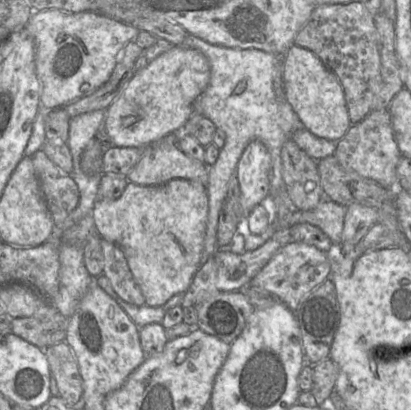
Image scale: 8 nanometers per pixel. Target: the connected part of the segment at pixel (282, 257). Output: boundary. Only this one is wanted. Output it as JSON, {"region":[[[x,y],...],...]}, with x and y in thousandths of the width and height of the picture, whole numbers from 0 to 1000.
{"region":[[[706,588],[657,632],[611,683],[606,698],[664,717],[713,763],[720,763],[740,727],[803,678],[803,666],[805,641],[793,617],[740,590]]]}

